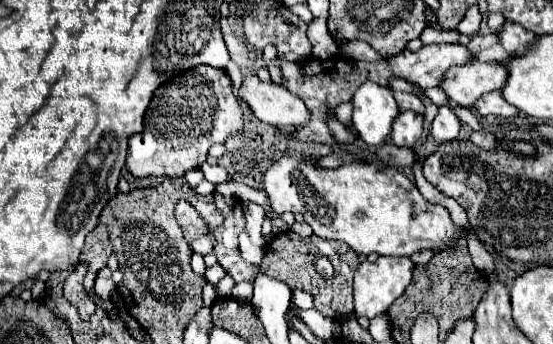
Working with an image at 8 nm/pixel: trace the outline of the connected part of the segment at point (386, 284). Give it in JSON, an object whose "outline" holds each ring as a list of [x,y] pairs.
{"outline":[[[380,256],[376,262],[364,260],[356,274],[354,274],[354,306],[356,316],[374,318],[390,308],[390,304],[404,294],[408,284],[412,282],[414,274],[414,262],[410,258],[398,258],[398,256]]]}

